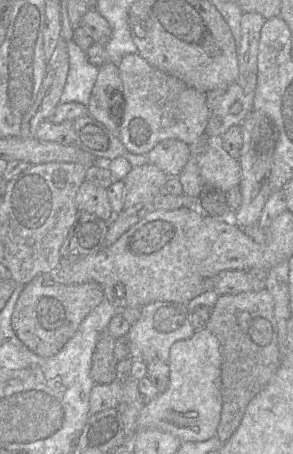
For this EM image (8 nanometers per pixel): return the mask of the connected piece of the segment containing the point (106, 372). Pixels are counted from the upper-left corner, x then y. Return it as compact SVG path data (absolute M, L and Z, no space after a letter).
M106 331L103 332L96 344L92 355L91 377L95 385L110 384L116 380L116 364L114 343Z

